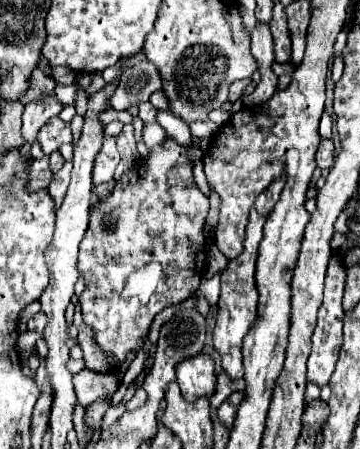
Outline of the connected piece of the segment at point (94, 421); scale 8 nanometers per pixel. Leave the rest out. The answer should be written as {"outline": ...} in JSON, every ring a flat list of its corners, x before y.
{"outline":[[111,397,105,399,97,399,91,405,87,405,87,413,85,413,85,425,95,433,101,427,101,419,105,415,105,411,111,407]]}

